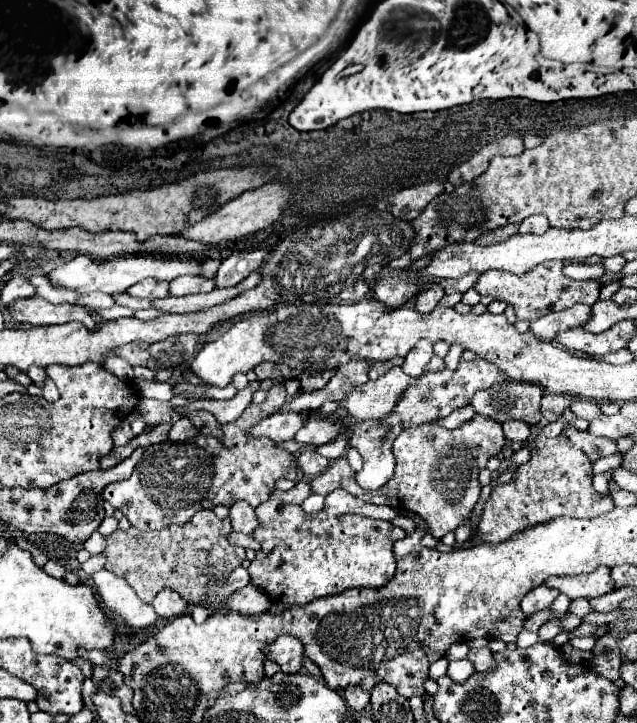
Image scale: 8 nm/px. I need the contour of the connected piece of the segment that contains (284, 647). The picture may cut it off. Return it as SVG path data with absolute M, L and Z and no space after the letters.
M294 635L278 637L270 643L266 643L262 651L266 653L268 659L276 661L284 673L294 673L294 671L298 673L302 669L304 647L302 647L300 639L296 639Z

